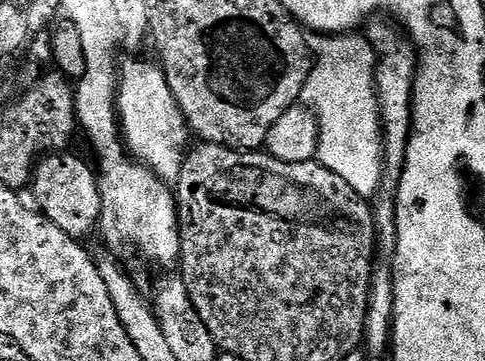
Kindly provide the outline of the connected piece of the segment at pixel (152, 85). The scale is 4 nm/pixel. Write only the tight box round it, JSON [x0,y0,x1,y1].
[115,59,191,181]

